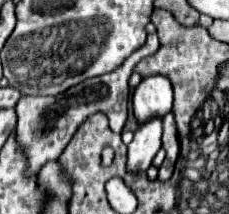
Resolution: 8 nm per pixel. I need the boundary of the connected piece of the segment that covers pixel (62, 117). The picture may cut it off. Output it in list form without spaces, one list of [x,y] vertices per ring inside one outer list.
[[[149,34],[147,42],[135,50],[117,70],[109,74],[101,74],[97,78],[89,78],[73,88],[69,88],[65,94],[53,96],[21,96],[17,102],[17,144],[21,146],[25,158],[27,158],[27,168],[25,176],[35,176],[49,160],[57,160],[71,136],[75,134],[77,126],[95,112],[103,112],[109,118],[109,128],[119,134],[125,120],[127,120],[127,100],[129,100],[129,76],[133,74],[133,66],[147,56],[153,56],[159,50],[159,40],[157,34]]]

